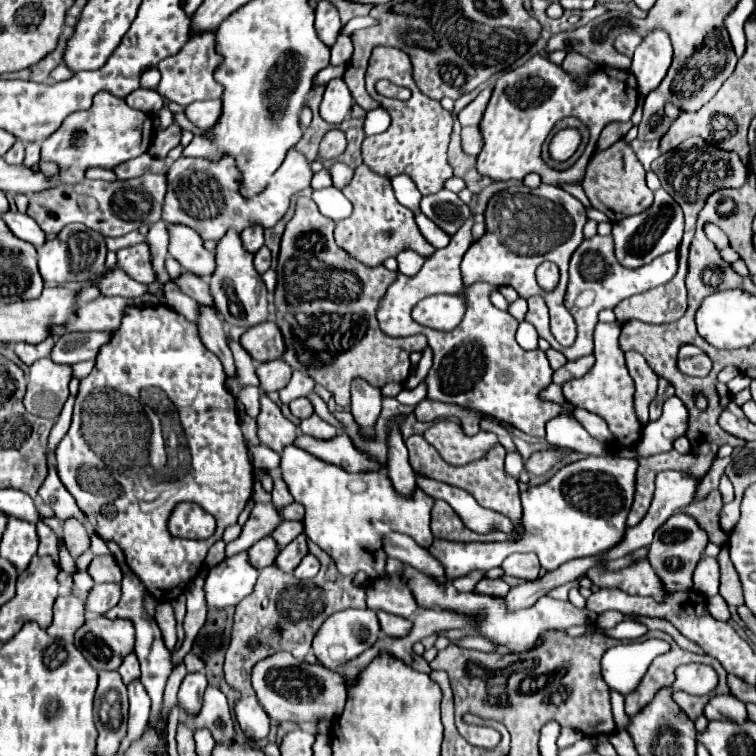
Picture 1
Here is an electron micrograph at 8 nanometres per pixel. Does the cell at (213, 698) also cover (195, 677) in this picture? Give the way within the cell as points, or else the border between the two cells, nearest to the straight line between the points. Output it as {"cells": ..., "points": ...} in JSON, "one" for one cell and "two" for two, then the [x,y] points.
{"cells":"two","points":[[190,717],[196,715],[200,711],[204,692],[211,683]]}

